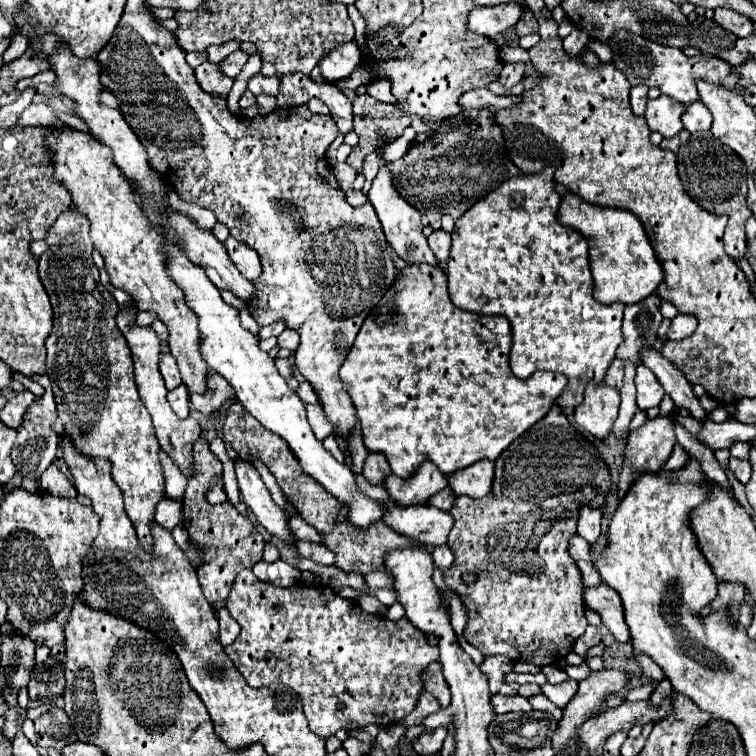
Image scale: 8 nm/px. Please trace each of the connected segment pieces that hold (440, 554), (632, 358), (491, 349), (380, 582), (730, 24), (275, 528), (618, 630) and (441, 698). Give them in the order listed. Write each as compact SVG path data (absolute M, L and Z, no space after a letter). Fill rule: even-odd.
M438 545L438 547L434 547L432 557L434 557L434 563L436 563L440 569L448 569L448 567L452 565L452 561L454 561L452 551L450 551L446 545Z
M652 293L648 299L628 305L624 311L622 335L624 341L616 351L616 357L622 361L630 361L636 367L642 365L642 349L660 351L662 341L658 339L658 327L662 321L660 315L660 297Z
M428 263L406 265L366 317L340 367L340 379L362 423L366 449L384 453L392 473L398 477L410 477L422 461L436 463L442 473L454 473L480 459L496 461L518 435L544 419L568 385L564 375L550 371L538 371L528 379L518 379L508 365L512 345L508 319L458 309L450 301L446 285L448 275L442 267Z
M376 571L376 573L368 573L364 579L366 579L366 583L368 583L372 589L394 587L394 581L392 581L392 577L390 577L388 573L380 573L380 571Z
M718 9L718 11L714 11L714 19L716 19L716 23L720 23L724 29L732 31L738 37L746 37L746 35L750 35L754 31L752 21L746 15L736 13L736 11Z
M234 459L234 467L236 467L236 477L238 477L238 487L240 487L242 499L252 509L252 513L256 515L260 525L266 527L270 535L286 541L288 545L294 545L294 537L290 535L288 525L286 525L288 519L286 519L284 511L280 507L276 507L276 503L272 501L256 467L244 459Z
M602 583L600 587L584 589L584 601L588 607L592 607L594 611L600 613L602 623L610 629L610 633L618 641L622 641L622 643L630 641L630 629L628 629L626 619L624 619L622 599L612 587Z
M438 661L430 663L424 669L422 679L424 679L424 689L430 691L438 699L440 707L448 707L450 705L450 687L442 675L442 663L438 663Z

